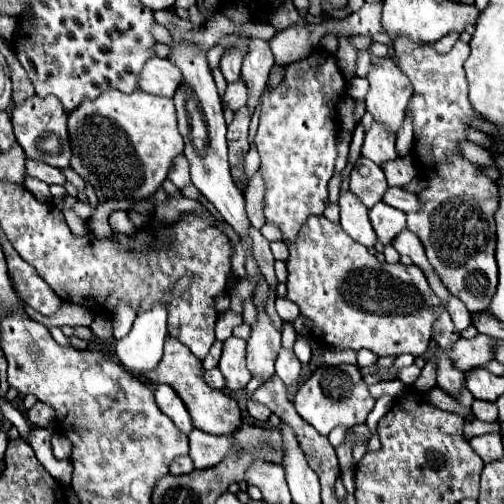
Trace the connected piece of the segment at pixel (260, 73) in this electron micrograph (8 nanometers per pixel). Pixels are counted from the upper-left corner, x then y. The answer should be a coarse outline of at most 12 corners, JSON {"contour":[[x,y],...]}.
{"contour":[[251,39],[241,79],[253,113],[275,65],[269,43]]}

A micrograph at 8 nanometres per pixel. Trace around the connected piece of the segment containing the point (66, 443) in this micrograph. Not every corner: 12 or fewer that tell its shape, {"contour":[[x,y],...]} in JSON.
{"contour":[[53,435],[51,447],[57,459],[71,457],[71,441]]}

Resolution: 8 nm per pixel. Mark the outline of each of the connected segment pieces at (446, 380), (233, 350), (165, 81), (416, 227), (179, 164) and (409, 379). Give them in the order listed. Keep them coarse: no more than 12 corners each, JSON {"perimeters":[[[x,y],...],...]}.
{"perimeters":[[[435,359],[439,387],[457,395],[463,373],[447,359]],[[229,337],[219,371],[225,389],[239,391],[251,379],[245,341]],[[149,59],[139,89],[173,97],[185,79],[169,59]],[[393,39],[415,89],[414,153],[437,177],[407,215],[443,285],[471,313],[497,289],[499,189],[463,159],[457,41]],[[183,155],[167,175],[177,189],[191,183],[189,163]],[[417,365],[401,367],[397,379],[405,385],[413,385],[419,377]]]}

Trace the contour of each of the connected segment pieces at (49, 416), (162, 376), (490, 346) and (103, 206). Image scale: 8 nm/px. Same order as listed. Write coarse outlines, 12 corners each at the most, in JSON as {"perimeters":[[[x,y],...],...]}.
{"perimeters":[[[35,403],[27,419],[35,427],[49,427],[55,411],[45,403]],[[173,337],[145,379],[171,385],[193,425],[229,435],[239,405],[203,381],[201,361]],[[459,339],[445,351],[459,371],[491,361],[495,339]],[[133,199],[108,200],[99,203],[87,221],[91,232],[100,239],[113,232],[109,215],[127,211]]]}

